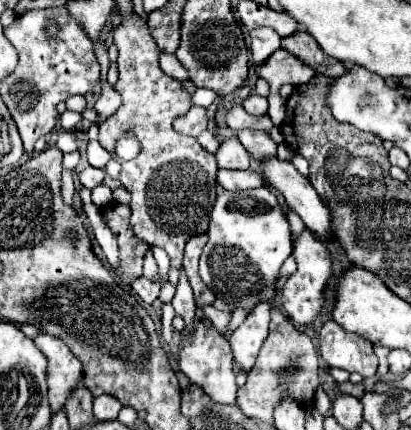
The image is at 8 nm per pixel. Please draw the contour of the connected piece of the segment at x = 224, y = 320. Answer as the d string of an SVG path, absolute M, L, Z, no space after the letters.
M204 307L204 313L206 313L206 317L214 323L214 327L218 329L218 333L224 337L224 339L228 339L228 325L230 325L230 319L232 319L232 315L230 313L226 313L226 311L218 311L218 309L214 309L214 307Z

